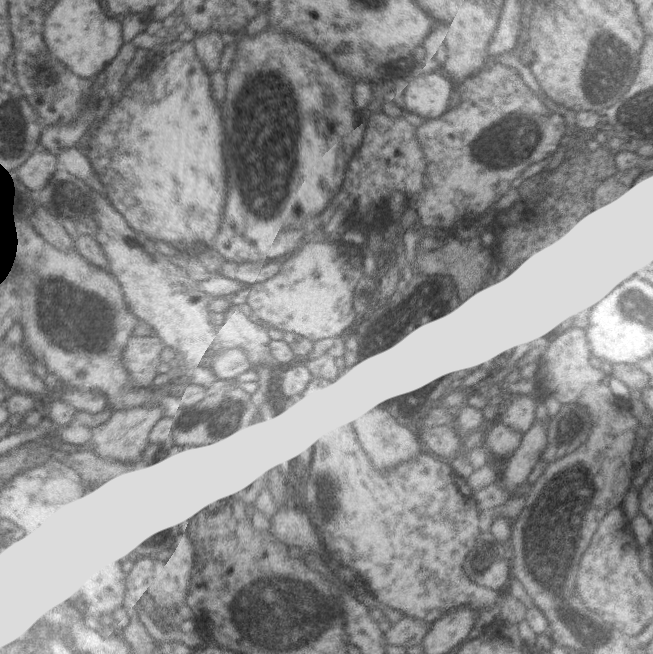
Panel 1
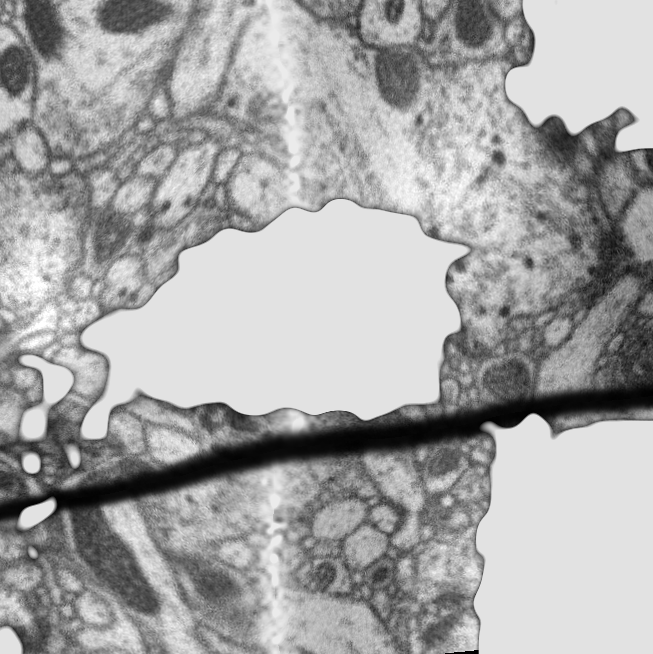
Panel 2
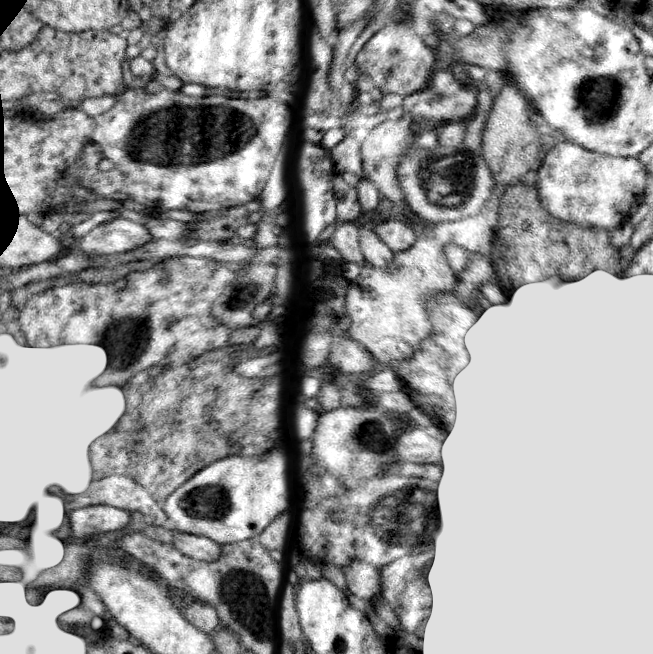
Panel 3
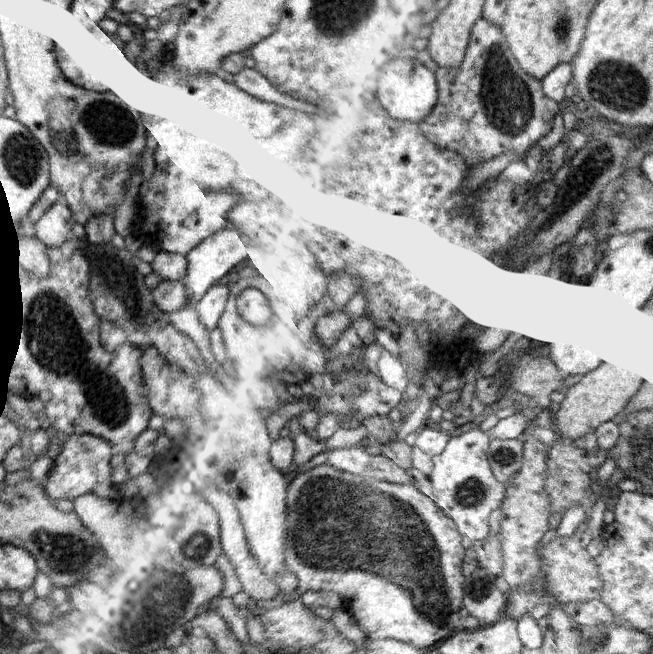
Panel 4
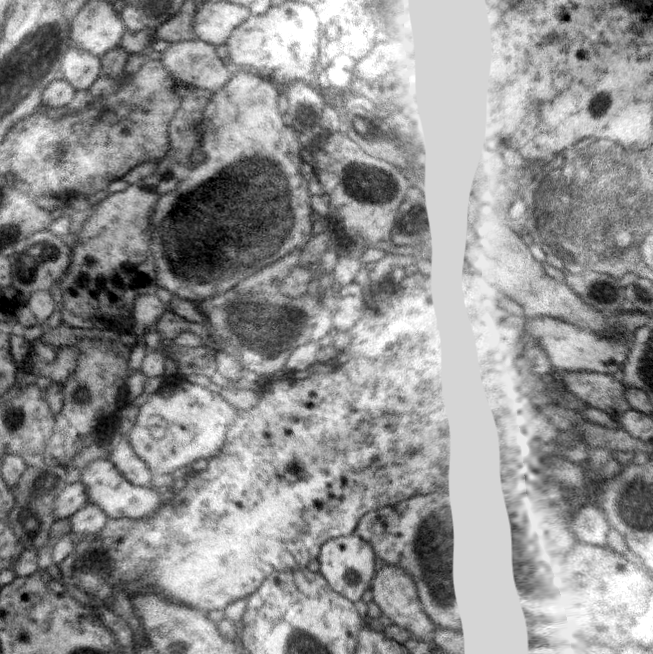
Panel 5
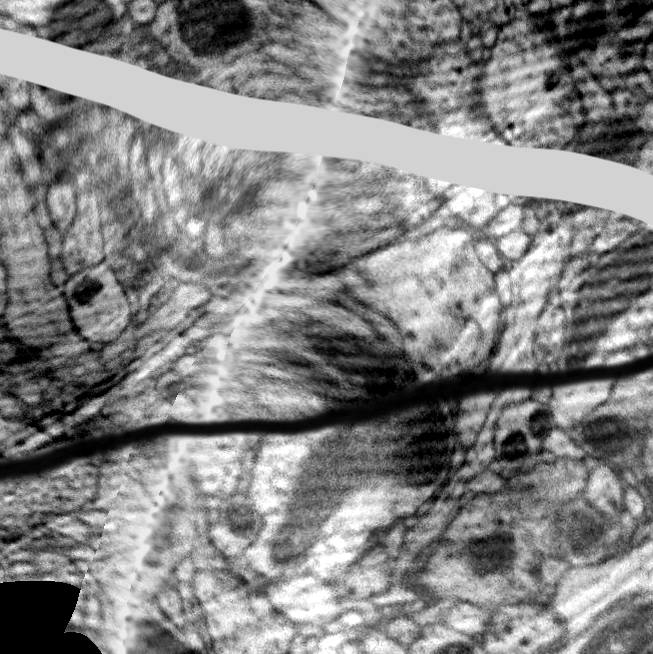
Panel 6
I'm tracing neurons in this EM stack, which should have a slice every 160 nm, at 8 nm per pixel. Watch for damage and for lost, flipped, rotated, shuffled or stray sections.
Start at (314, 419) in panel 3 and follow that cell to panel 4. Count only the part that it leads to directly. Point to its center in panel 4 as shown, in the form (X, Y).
(467, 490)

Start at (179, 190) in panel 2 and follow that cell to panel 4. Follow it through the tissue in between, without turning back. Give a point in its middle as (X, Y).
(208, 263)

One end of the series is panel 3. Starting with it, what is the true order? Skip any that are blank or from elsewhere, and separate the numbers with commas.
3, 1, 6, 4, 5, 2

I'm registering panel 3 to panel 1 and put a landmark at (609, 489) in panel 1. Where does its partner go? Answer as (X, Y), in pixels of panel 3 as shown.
(360, 560)

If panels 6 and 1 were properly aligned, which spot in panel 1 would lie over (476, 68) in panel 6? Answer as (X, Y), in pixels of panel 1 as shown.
(245, 100)

